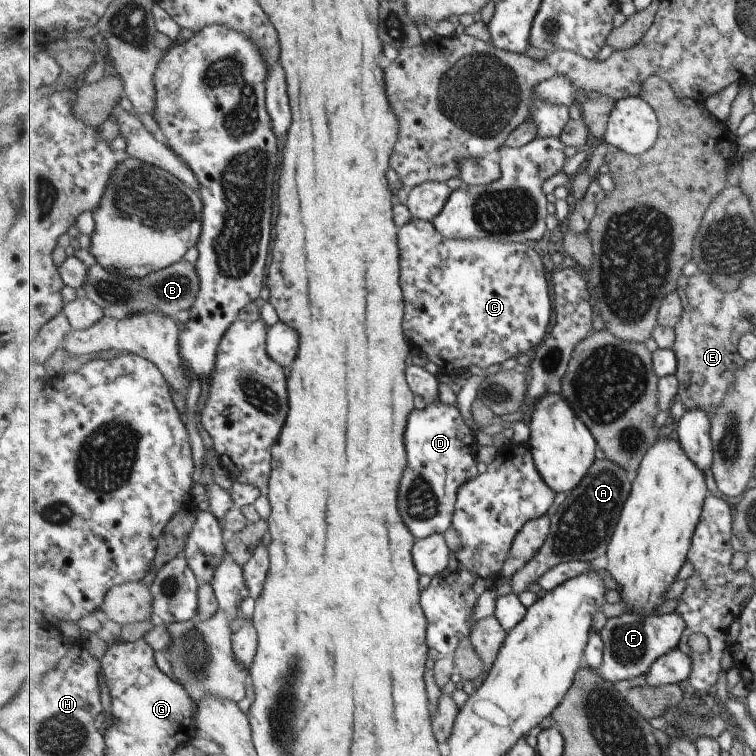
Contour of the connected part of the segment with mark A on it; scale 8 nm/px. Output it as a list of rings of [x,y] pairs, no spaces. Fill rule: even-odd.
[[[596,460],[581,484],[566,495],[565,500],[552,517],[550,537],[529,565],[516,572],[509,580],[511,592],[527,591],[527,586],[538,583],[541,576],[559,564],[573,561],[592,561],[606,556],[615,534],[623,507],[632,491],[633,477],[611,460]]]

